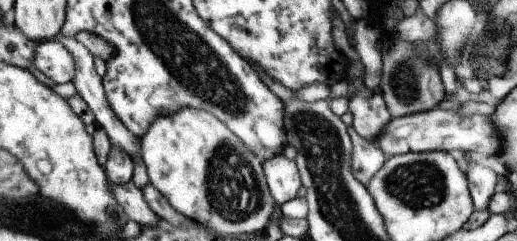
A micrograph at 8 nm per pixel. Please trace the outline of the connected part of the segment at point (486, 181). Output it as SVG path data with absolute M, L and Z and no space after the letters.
M468 153L462 154L460 166L467 181L473 210L487 210L487 202L493 194L493 187L498 180L497 176L489 167L484 167L477 164L475 160L471 160Z

